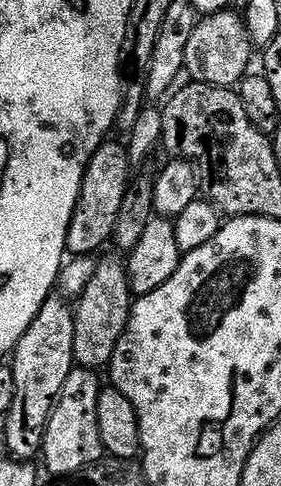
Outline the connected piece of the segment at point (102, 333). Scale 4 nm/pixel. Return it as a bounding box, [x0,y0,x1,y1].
[73,257,133,368]

